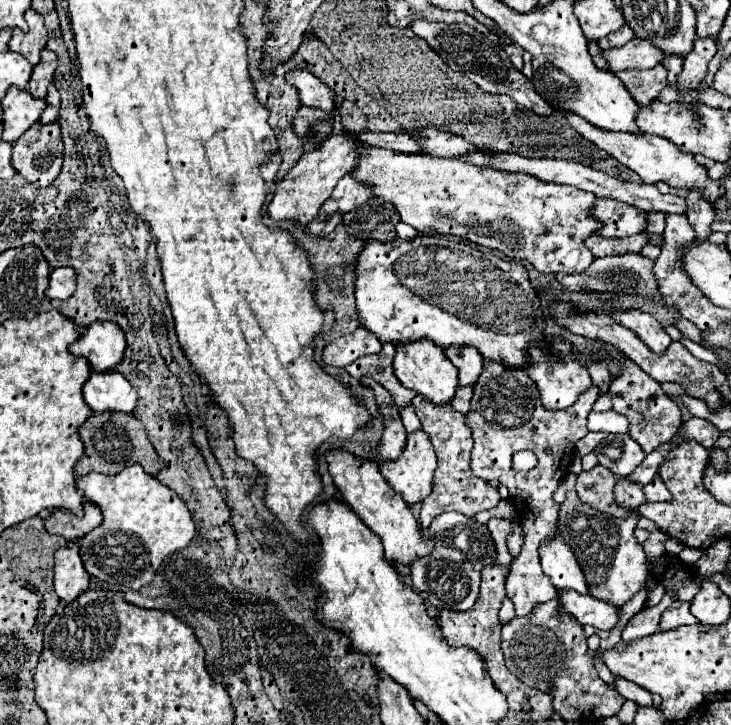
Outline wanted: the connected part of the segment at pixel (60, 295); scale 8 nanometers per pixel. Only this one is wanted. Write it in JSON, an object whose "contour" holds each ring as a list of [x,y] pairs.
{"contour":[[[54,268],[50,272],[50,286],[46,290],[48,298],[66,300],[76,290],[76,274],[72,268]]]}

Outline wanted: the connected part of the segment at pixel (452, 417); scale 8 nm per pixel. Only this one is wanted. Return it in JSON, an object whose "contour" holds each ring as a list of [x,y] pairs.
{"contour":[[[416,396],[412,400],[416,416],[420,418],[422,430],[430,436],[430,442],[434,446],[436,458],[438,458],[438,468],[434,472],[434,488],[432,494],[422,502],[420,510],[420,526],[428,528],[430,522],[446,512],[446,510],[456,510],[462,512],[464,516],[474,516],[480,510],[490,510],[500,502],[500,494],[494,486],[484,482],[482,478],[472,476],[470,472],[470,450],[472,450],[472,434],[468,426],[464,426],[464,416],[452,410],[450,404],[442,406],[432,406],[424,396]]]}

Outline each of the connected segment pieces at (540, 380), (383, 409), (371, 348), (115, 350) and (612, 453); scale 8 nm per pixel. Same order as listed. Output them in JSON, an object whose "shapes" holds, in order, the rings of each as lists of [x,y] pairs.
{"shapes":[[[[554,338],[554,340],[546,340],[544,346],[532,342],[528,352],[530,352],[530,364],[526,366],[526,374],[536,382],[540,390],[542,406],[546,410],[560,410],[572,406],[572,402],[576,402],[576,398],[592,386],[586,366],[576,358],[576,354],[572,352],[572,344],[568,340]]],[[[362,378],[362,384],[374,390],[376,404],[378,404],[380,414],[384,418],[384,432],[382,432],[380,446],[378,446],[380,460],[382,462],[398,460],[402,450],[404,450],[404,446],[406,446],[406,430],[402,426],[398,410],[392,406],[392,396],[384,388],[376,386],[376,382],[372,382],[370,378]]],[[[356,328],[352,334],[346,334],[328,342],[322,350],[322,360],[328,366],[344,368],[352,364],[356,358],[378,354],[380,350],[382,350],[382,342],[372,332],[364,328]]],[[[96,320],[74,344],[68,346],[68,350],[86,358],[94,372],[110,372],[124,356],[126,338],[118,324]]],[[[608,434],[594,452],[598,462],[618,478],[628,476],[646,456],[644,450],[640,450],[640,444],[628,434]]]]}

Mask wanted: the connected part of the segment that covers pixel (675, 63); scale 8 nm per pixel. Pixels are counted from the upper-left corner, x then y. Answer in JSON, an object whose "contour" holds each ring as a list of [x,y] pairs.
{"contour":[[[668,54],[662,60],[662,66],[668,70],[668,86],[672,86],[672,88],[676,88],[676,78],[682,70],[682,62],[684,62],[684,58],[680,58],[678,54]]]}

